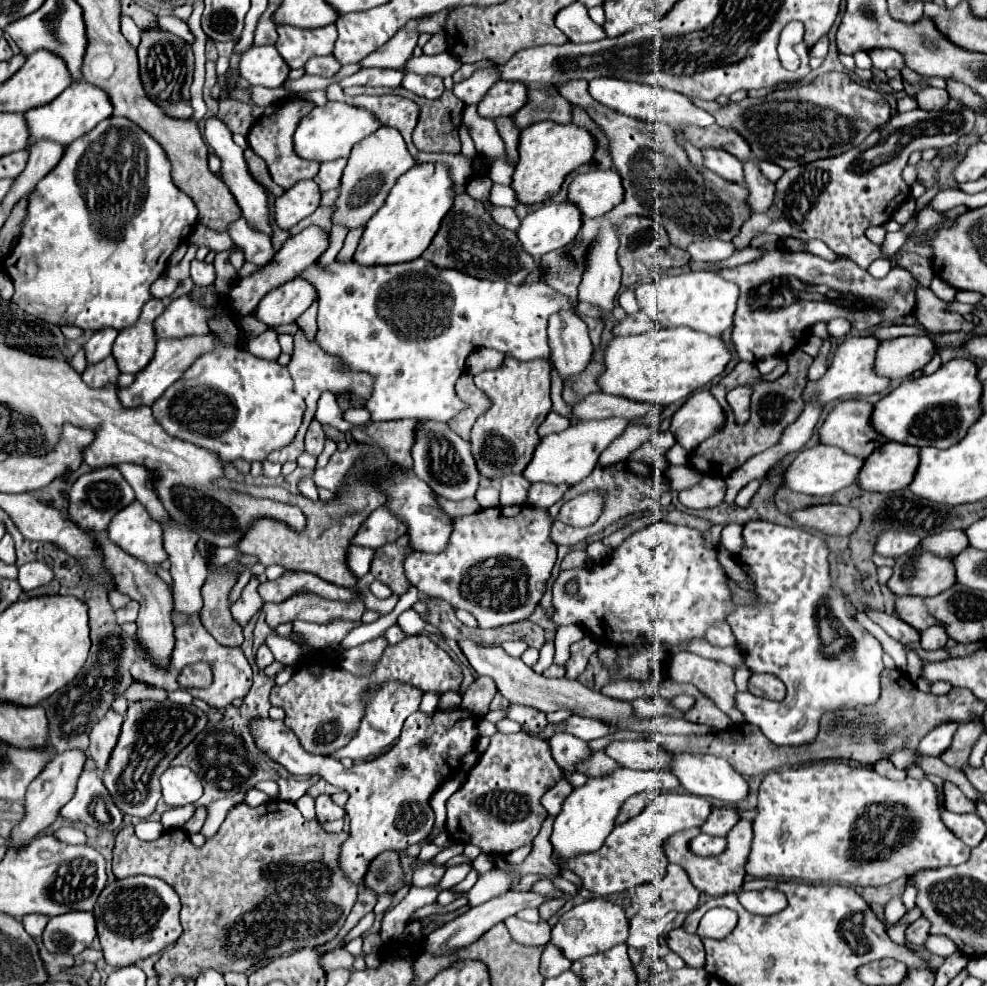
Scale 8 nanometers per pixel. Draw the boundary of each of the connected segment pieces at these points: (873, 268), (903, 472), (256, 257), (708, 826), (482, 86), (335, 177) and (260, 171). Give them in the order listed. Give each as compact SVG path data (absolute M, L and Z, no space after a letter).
M875 260L867 270L873 278L883 278L891 270L891 260Z
M885 442L865 458L857 486L867 492L897 492L909 486L919 464L919 448Z
M239 216L235 222L231 222L227 232L229 232L231 240L245 252L247 262L265 266L273 258L275 250L271 248L269 236L259 234L259 230L251 230L251 226L247 226L247 218Z
M715 808L707 822L701 826L701 832L707 836L725 836L735 824L737 824L737 814L727 808Z
M485 68L485 70L477 70L471 78L455 84L453 94L465 102L465 104L477 104L483 94L491 88L491 84L497 82L497 70L495 68Z
M337 158L331 162L321 162L319 174L313 178L315 184L321 190L331 190L331 188L339 188L339 180L341 180L341 172L345 168L345 158Z
M251 148L245 150L245 160L247 160L247 168L249 168L251 176L255 178L255 182L259 182L267 192L271 192L273 196L279 196L279 194L285 192L281 186L277 186L277 184L271 180L265 162L263 162Z

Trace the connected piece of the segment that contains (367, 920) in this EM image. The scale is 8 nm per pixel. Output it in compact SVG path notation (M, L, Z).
M375 912L365 914L365 916L359 920L359 924L357 924L349 934L347 934L347 942L353 940L353 938L357 938L357 936L361 936L363 932L367 932L367 930L373 926L373 922L375 922Z

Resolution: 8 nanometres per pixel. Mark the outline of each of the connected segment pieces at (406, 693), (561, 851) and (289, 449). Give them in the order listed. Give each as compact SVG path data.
M389 682L383 688L365 694L365 698L367 698L367 710L365 710L365 716L361 720L361 726L359 726L355 738L345 748L341 748L339 752L335 752L333 758L339 760L339 758L347 756L353 762L361 762L367 756L379 754L381 750L385 750L387 746L391 746L399 738L403 722L407 720L407 716L411 716L419 708L421 696L423 696L423 692L415 690L409 684L401 684L401 682Z
M619 768L611 776L605 776L605 778L589 778L585 786L579 786L569 794L567 802L563 804L563 810L555 818L553 834L551 834L553 856L559 862L567 862L571 858L577 858L579 854L591 854L599 850L607 834L611 834L611 830L615 828L615 816L621 804L629 796L637 792L645 792L645 790L663 792L663 790L675 790L675 788L679 788L679 780L675 780L675 776L665 770L645 770L643 772L643 770Z
M299 328L297 334L295 334L295 348L293 348L293 354L291 354L291 362L287 364L287 370L295 382L295 390L305 398L307 402L307 412L305 412L305 418L303 418L303 424L295 436L295 440L281 448L281 450L275 450L267 456L267 460L271 462L279 462L279 464L285 464L289 460L297 460L305 446L303 446L303 440L305 440L305 432L311 424L311 420L315 418L315 412L317 412L317 400L321 398L323 392L331 392L331 394L339 394L339 390L351 390L351 394L355 394L355 406L353 408L363 408L363 398L367 398L367 394L371 394L371 374L347 374L347 370L343 370L343 366L339 366L339 362L335 362L333 354L323 354L323 350L319 350L319 342L317 338L315 340L309 340L307 334Z

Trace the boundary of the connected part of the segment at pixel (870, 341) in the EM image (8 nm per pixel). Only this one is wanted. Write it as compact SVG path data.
M847 336L833 352L833 358L827 366L827 372L819 380L807 382L803 390L803 400L809 404L813 400L821 404L829 404L839 398L863 398L871 394L879 394L889 386L887 378L879 378L873 372L873 358L875 358L875 348L879 340L873 336Z

